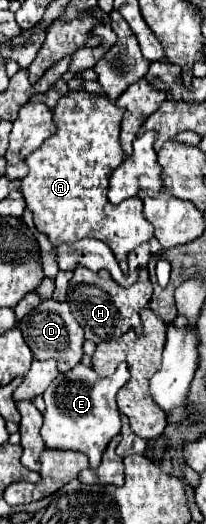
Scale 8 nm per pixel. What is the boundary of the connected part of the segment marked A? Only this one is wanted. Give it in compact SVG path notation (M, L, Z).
M69 91L63 95L53 109L53 119L57 125L57 133L49 137L37 151L27 157L29 175L21 181L21 193L25 197L27 207L35 217L35 227L49 237L53 245L75 243L85 237L99 239L111 247L119 265L127 267L127 255L141 243L147 243L153 237L151 223L143 217L143 203L139 197L127 199L119 205L111 205L107 201L107 183L115 167L123 163L123 149L119 145L119 129L123 119L123 109L119 109L113 101L103 95L93 95L87 91Z

